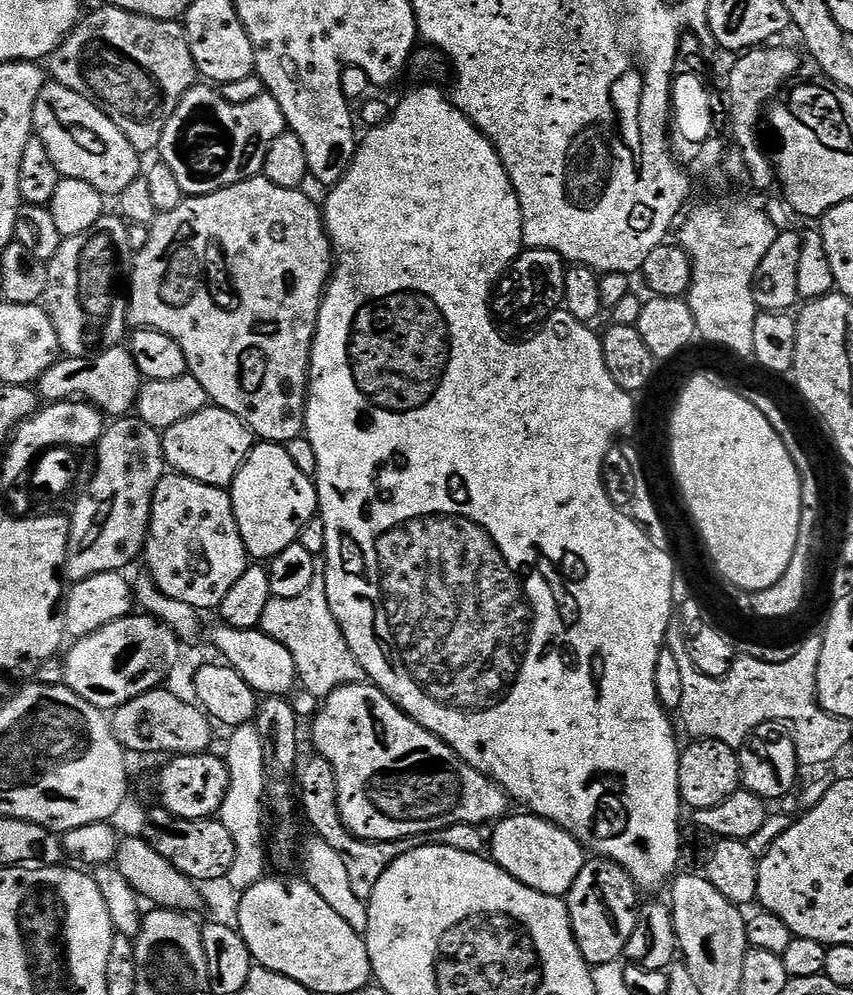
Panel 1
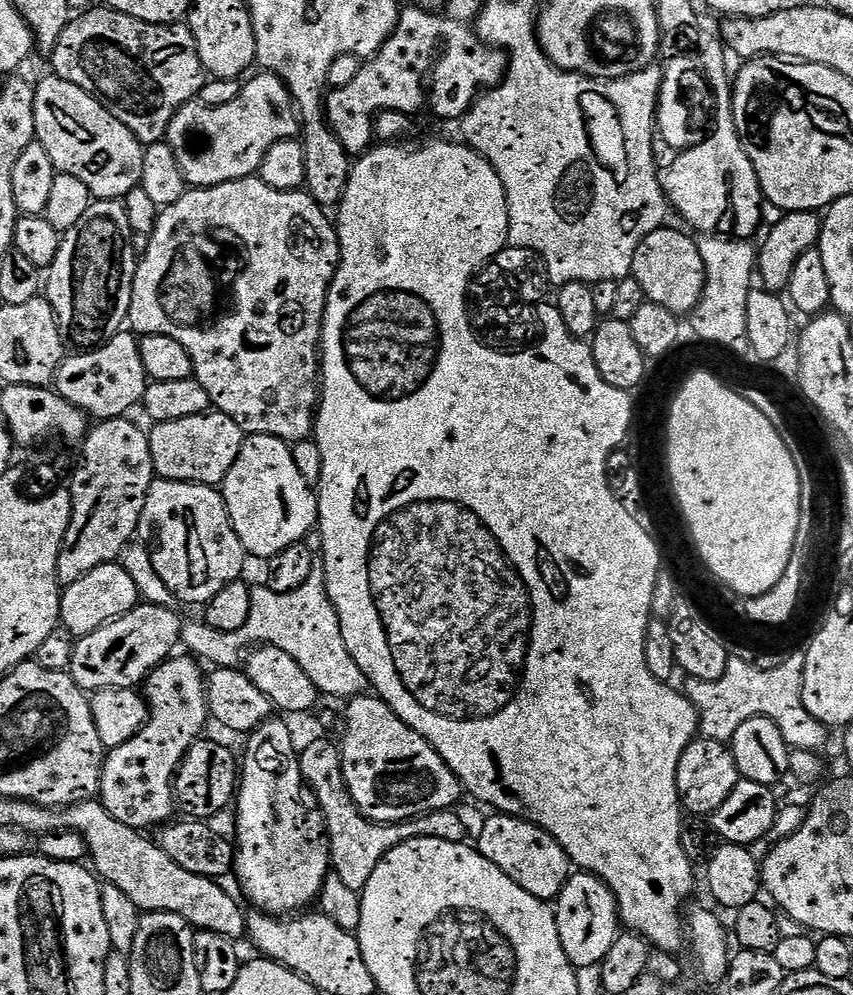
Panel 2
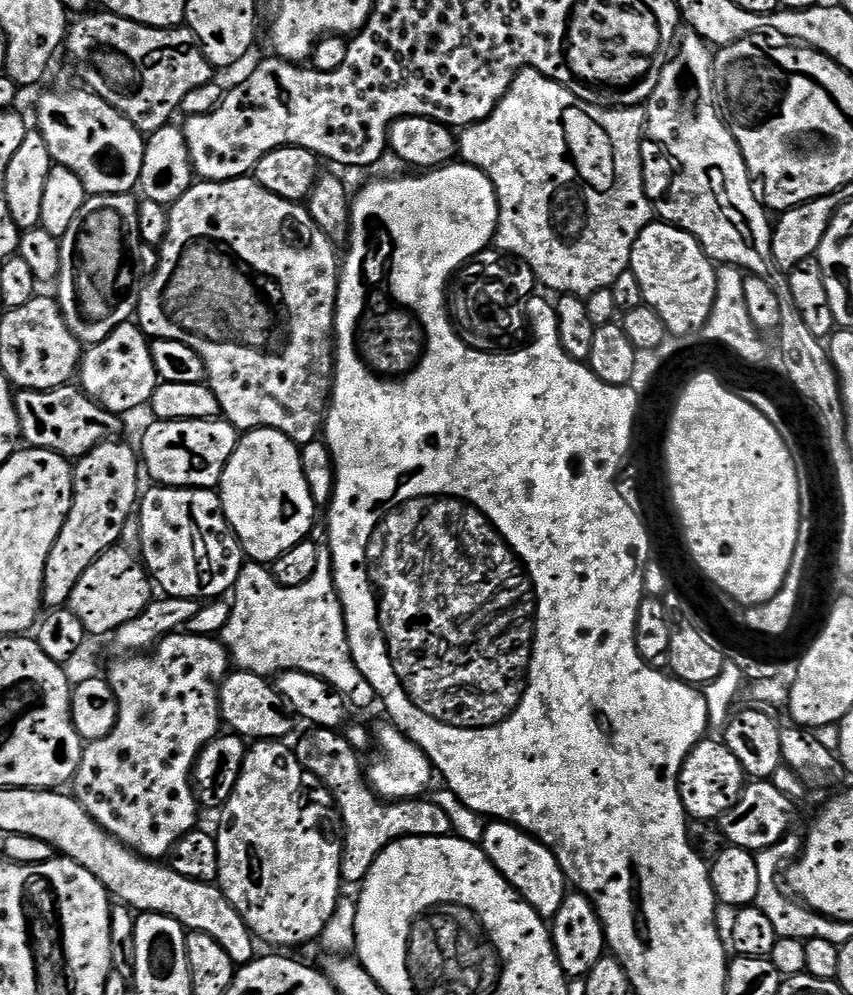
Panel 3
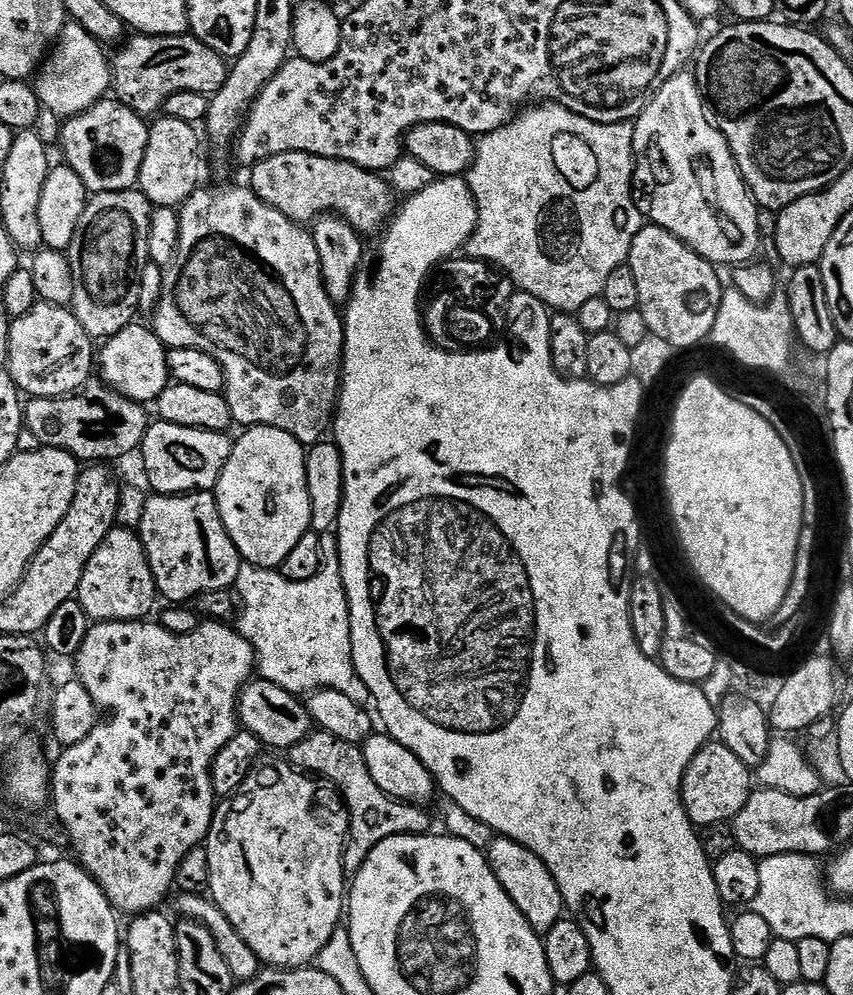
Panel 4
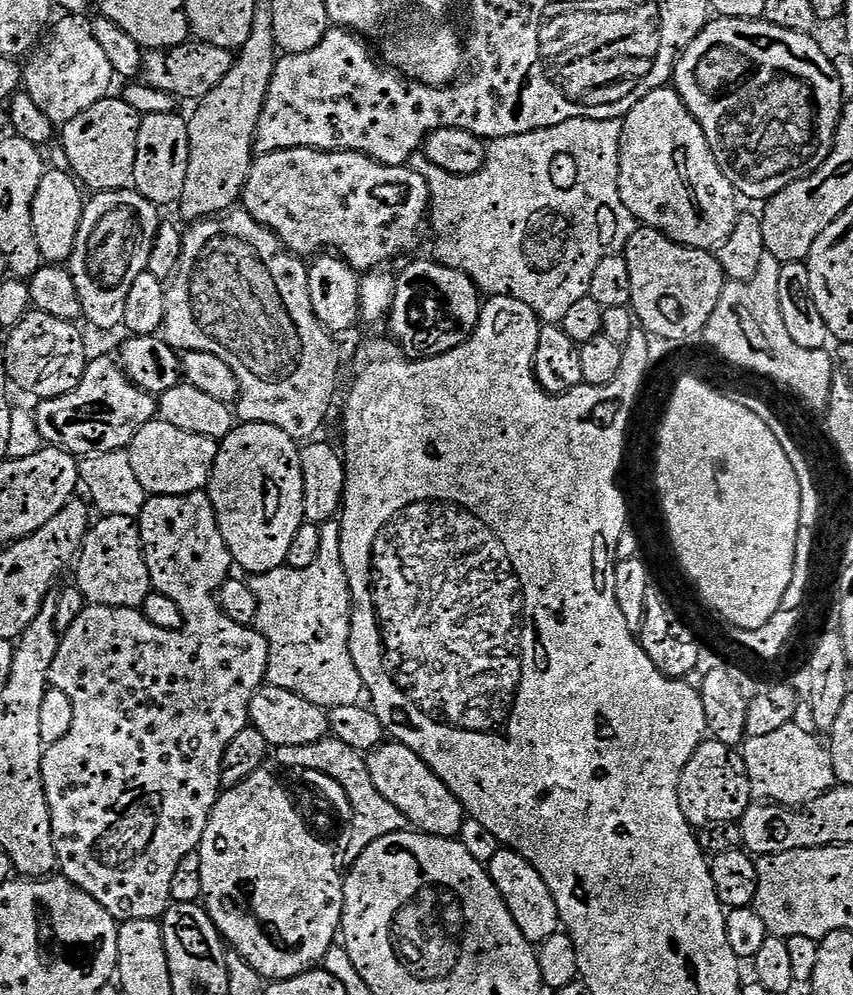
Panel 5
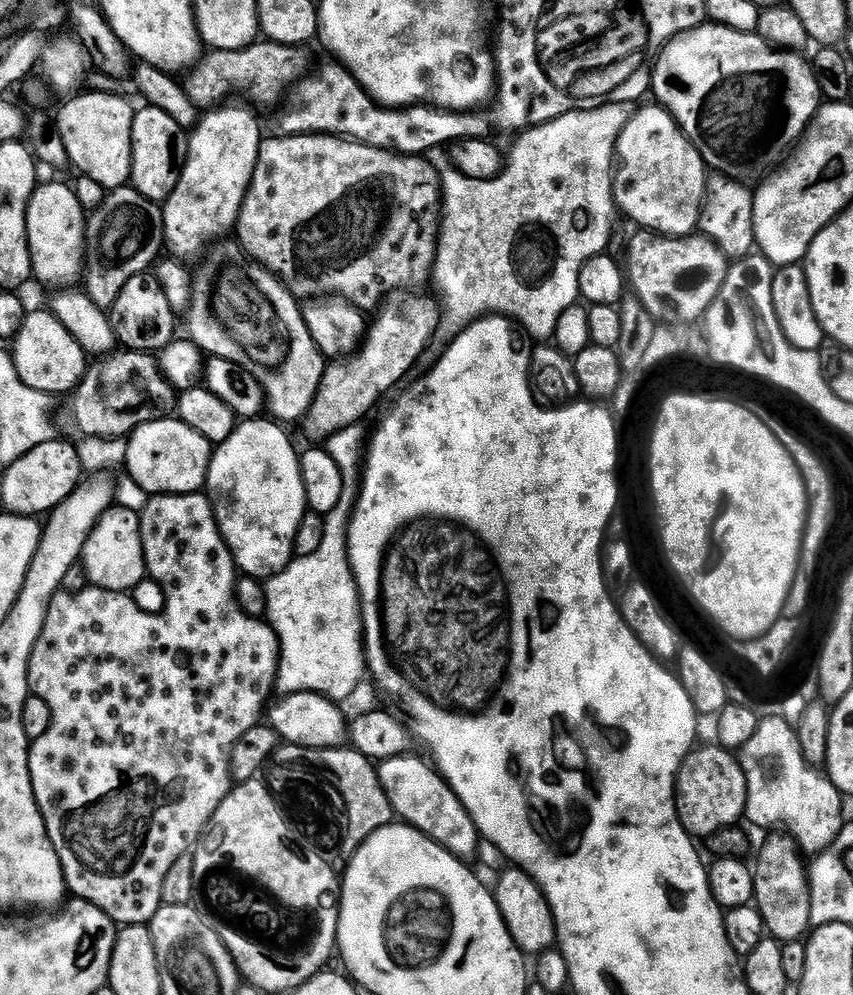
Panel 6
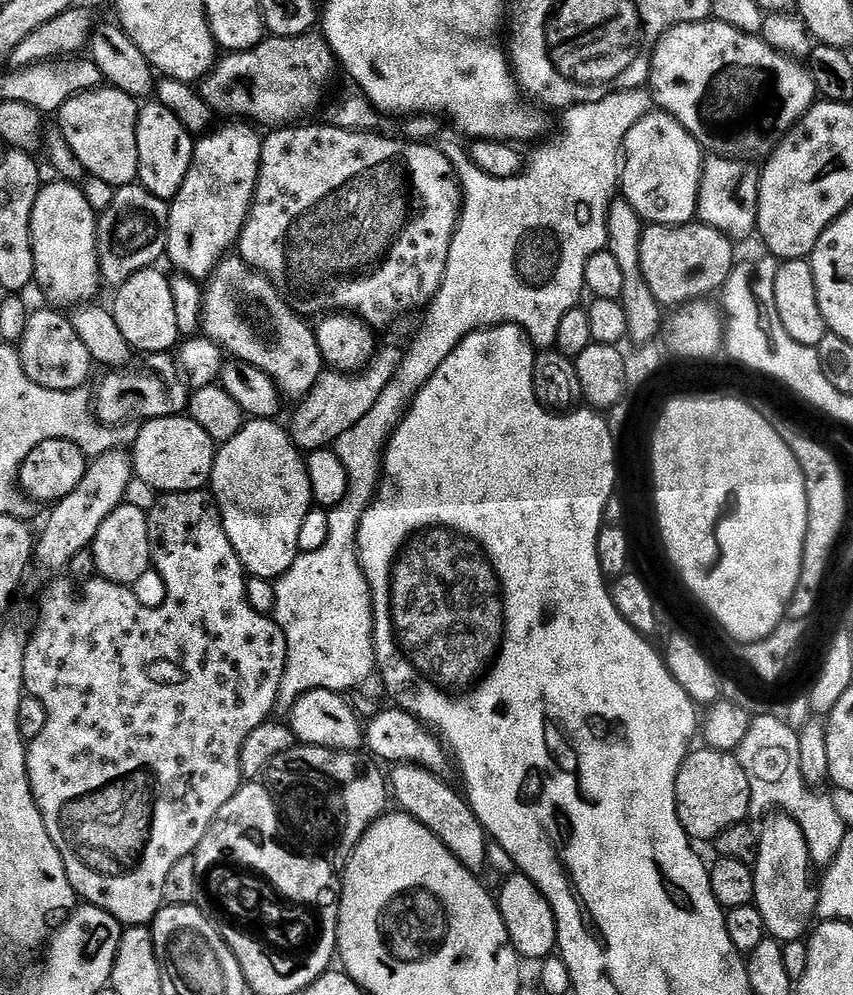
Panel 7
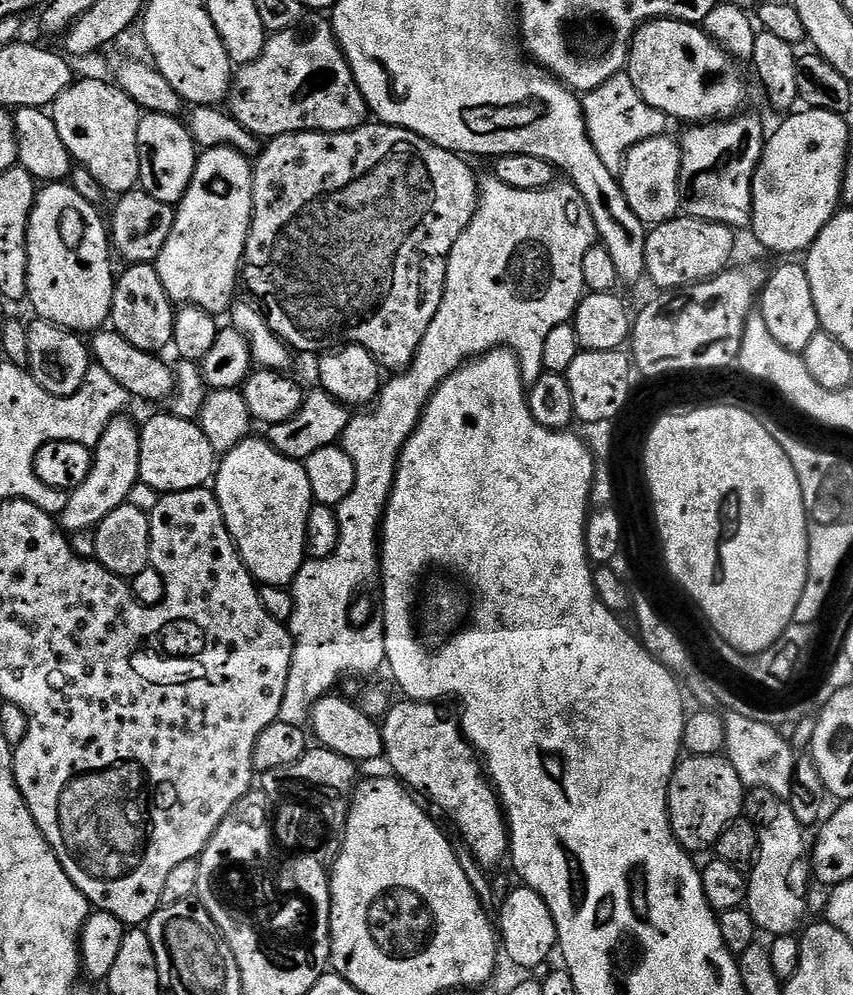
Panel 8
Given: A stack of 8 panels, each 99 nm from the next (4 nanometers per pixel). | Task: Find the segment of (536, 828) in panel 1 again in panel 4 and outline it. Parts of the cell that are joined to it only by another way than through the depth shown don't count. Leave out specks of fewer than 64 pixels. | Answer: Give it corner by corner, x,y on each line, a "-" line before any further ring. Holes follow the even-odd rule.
496,838
489,845
486,855
502,890
510,894
510,902
514,902
518,910
522,910
522,918
530,922
534,931
541,934
549,932
554,922
565,919
566,909
562,890
558,890
558,882
554,882
550,870
546,870
546,862
542,862
538,854
530,854
526,846
518,846
518,842
513,840

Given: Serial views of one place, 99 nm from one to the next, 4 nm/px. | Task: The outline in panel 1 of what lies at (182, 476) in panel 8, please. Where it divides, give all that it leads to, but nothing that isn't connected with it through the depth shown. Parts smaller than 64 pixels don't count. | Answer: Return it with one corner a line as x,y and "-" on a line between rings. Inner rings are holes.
215,406
190,414
190,418
182,418
182,422
163,429
162,439
164,459
173,473
222,489
231,485
254,443
252,432
239,418

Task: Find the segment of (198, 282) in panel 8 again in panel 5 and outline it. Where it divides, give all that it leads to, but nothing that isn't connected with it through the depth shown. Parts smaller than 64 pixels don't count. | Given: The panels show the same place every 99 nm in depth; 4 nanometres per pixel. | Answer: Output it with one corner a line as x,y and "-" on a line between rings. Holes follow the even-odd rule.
257,7
250,38
238,50
238,59
233,63
230,74
195,105
196,113
188,120
190,166
186,170
184,192
178,201
178,209
188,222
219,218
241,203
252,169
256,131
277,59
271,7

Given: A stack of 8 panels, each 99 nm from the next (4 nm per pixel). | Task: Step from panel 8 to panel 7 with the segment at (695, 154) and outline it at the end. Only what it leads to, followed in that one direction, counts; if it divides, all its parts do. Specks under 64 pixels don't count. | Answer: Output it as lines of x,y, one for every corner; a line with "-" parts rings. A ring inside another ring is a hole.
708,158
700,174
700,193
696,203
699,223
716,228
733,242
744,240
757,231
758,194
760,193
760,172
747,160
726,160

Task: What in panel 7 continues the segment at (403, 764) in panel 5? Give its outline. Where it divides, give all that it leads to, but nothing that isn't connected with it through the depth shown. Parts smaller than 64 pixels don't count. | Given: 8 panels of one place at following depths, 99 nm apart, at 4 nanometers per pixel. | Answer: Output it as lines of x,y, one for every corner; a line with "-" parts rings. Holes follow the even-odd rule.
397,765
393,770
393,774
389,775
390,790
393,799
396,800
397,804
403,811
408,813
412,819
416,819
420,824
426,826
431,833
442,841
442,843
447,846
449,850
454,854
456,858
471,873
481,875
482,870
487,869
487,850
488,850
488,836
484,828
480,824
480,820
477,819
475,814
472,812
471,805
465,800
465,797
460,793
460,795
454,792
448,785
444,784
440,779
439,775
433,772
428,772
420,765

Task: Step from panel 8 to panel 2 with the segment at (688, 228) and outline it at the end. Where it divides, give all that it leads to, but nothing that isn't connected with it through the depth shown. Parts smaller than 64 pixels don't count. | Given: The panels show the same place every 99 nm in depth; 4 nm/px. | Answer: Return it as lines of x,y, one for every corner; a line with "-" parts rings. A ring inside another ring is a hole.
671,226
654,230
654,234
647,236
638,246
631,275
642,285
647,303
666,306
666,310
681,318
696,311
706,282
699,243
695,239
692,241
687,231
684,232

